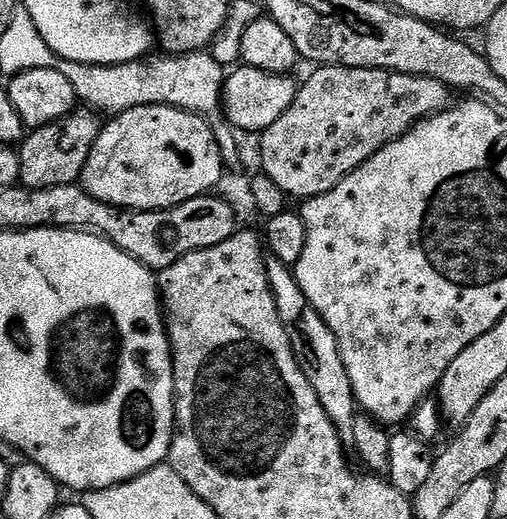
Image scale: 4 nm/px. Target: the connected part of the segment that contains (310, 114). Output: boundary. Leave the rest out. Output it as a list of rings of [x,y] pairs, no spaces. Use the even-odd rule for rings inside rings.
[[[321,65],[296,90],[294,103],[286,107],[282,119],[278,119],[259,134],[260,165],[263,176],[274,179],[289,198],[307,199],[334,191],[346,175],[350,175],[366,159],[370,159],[382,147],[406,135],[419,121],[432,117],[449,108],[450,90],[438,79],[415,77],[409,73],[395,73],[389,69],[363,69],[345,65]]]

